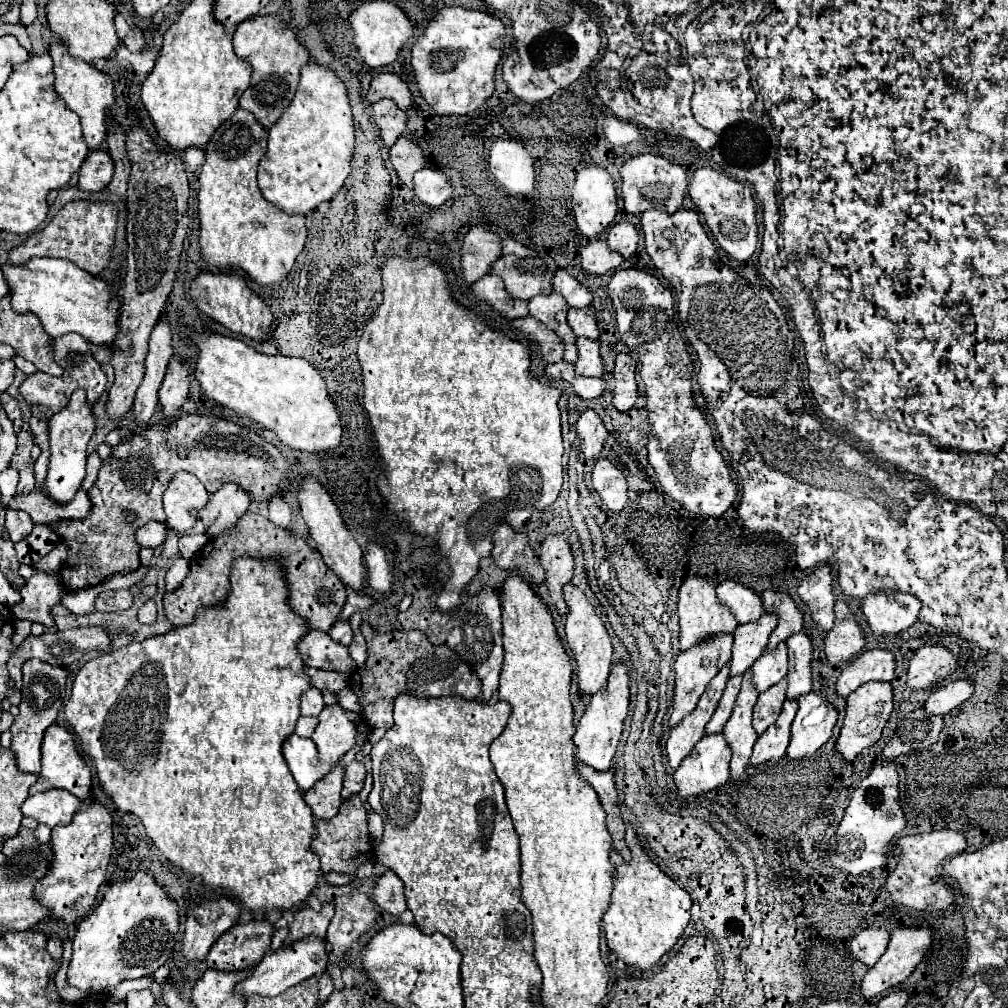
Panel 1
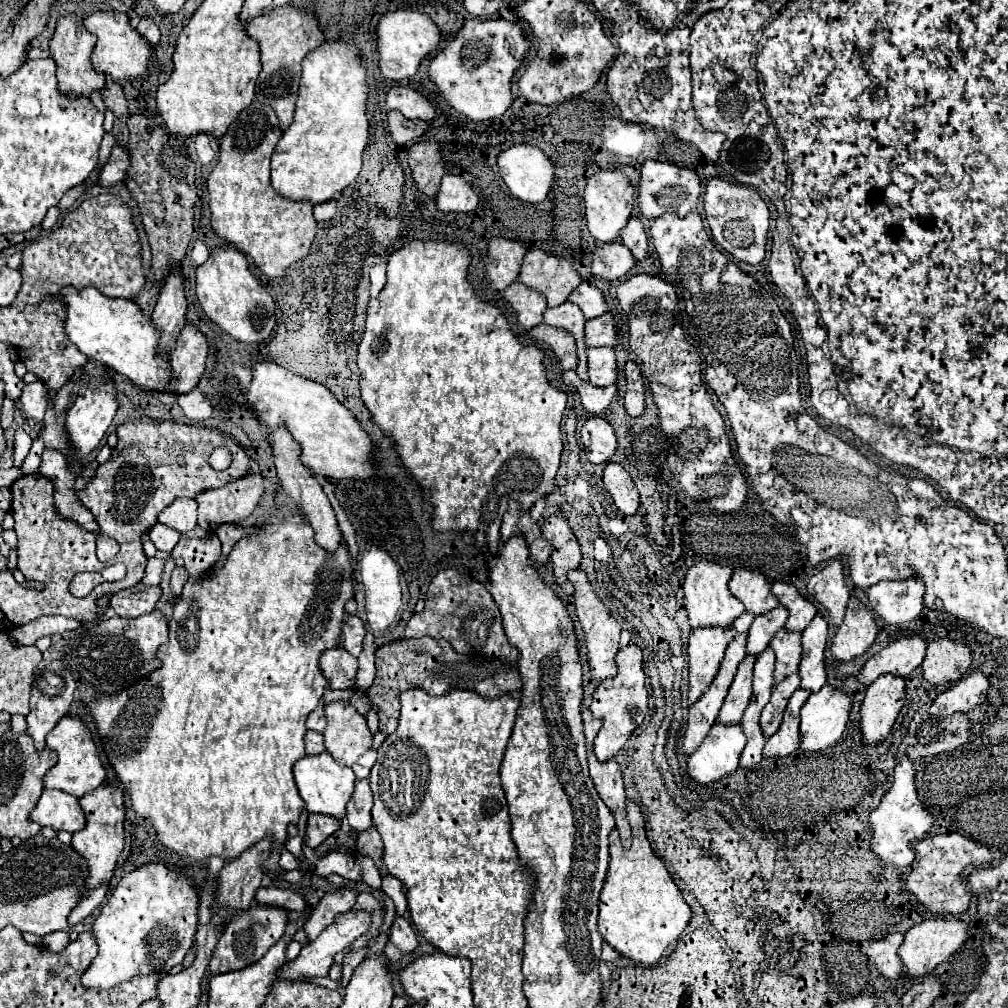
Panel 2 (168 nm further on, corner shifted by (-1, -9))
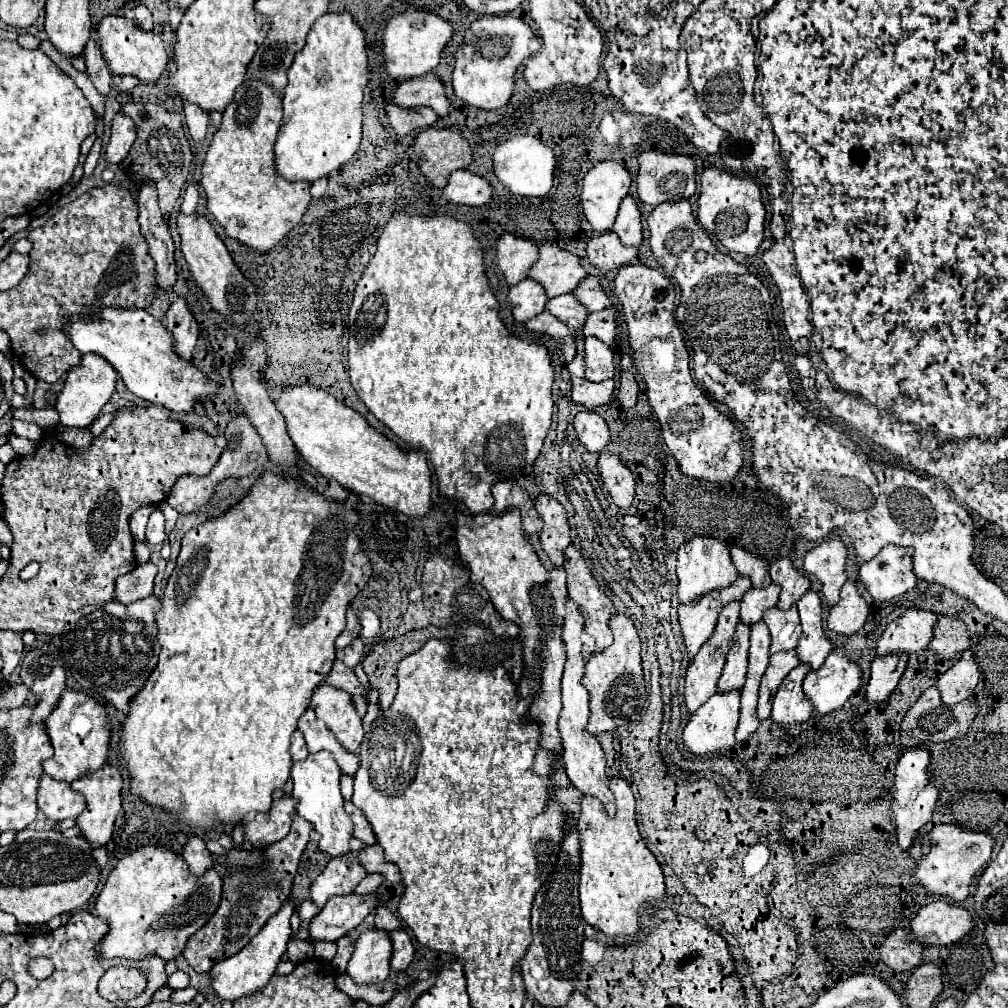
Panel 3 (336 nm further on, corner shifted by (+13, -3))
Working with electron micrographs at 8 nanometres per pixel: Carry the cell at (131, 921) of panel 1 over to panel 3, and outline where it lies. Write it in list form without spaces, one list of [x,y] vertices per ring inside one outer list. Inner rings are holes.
[[[141,847],[125,855],[109,873],[95,901],[93,913],[109,921],[109,931],[103,937],[103,943],[95,947],[97,957],[145,959],[155,953],[163,961],[175,959],[183,951],[187,939],[217,911],[221,885],[223,879],[215,869],[209,869],[203,877],[193,877],[183,857],[163,847]],[[177,905],[183,905],[183,911],[177,911]]]

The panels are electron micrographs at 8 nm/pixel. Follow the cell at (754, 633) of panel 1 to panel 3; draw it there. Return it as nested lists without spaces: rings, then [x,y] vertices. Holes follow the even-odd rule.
[[[773,583],[765,589],[749,589],[741,599],[741,621],[749,627],[753,623],[759,623],[763,613],[777,605],[777,597],[779,597],[779,587]]]

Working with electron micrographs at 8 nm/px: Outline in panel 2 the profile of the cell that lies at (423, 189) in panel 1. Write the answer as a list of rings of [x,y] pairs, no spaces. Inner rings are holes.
[[[447,175],[441,181],[437,193],[437,209],[441,211],[475,211],[481,203],[481,195],[459,175]]]

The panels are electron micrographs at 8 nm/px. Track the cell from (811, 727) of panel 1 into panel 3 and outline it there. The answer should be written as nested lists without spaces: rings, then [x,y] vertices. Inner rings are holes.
[[[843,651],[829,653],[817,671],[809,671],[803,679],[803,693],[813,705],[813,717],[837,711],[861,685],[859,667],[849,661]]]

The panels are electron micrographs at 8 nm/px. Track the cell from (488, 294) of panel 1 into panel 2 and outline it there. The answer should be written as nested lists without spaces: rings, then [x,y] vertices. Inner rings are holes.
[[[517,281],[509,285],[505,291],[501,291],[501,297],[513,305],[519,325],[523,325],[525,329],[541,325],[543,311],[547,309],[547,301],[542,293]]]

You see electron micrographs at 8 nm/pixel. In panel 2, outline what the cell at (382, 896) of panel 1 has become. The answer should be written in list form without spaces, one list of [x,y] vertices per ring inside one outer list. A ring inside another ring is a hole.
[[[397,917],[393,921],[389,939],[401,953],[413,953],[417,949],[417,945],[419,945],[415,931],[411,929],[411,925],[409,925],[409,921],[405,917]]]

